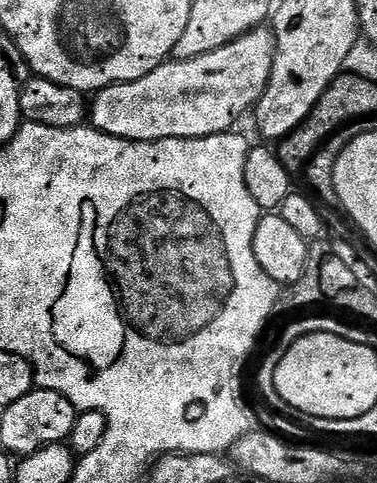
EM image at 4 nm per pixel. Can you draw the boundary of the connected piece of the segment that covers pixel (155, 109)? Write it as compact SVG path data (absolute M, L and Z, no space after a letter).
M260 28L251 30L247 34L242 34L237 40L225 44L225 48L217 48L217 52L205 52L205 56L197 56L189 60L165 61L157 68L153 68L153 72L149 72L149 76L145 76L141 80L133 80L132 82L117 84L116 86L107 86L105 89L98 91L89 102L90 125L109 136L128 138L134 142L156 142L157 140L165 140L166 138L204 138L205 136L213 136L214 134L226 134L234 127L231 125L234 124L235 118L241 117L246 110L248 113L248 111L258 104L259 98L266 90L266 85L269 84L270 70L273 68L275 52L274 34L272 34L270 29Z

